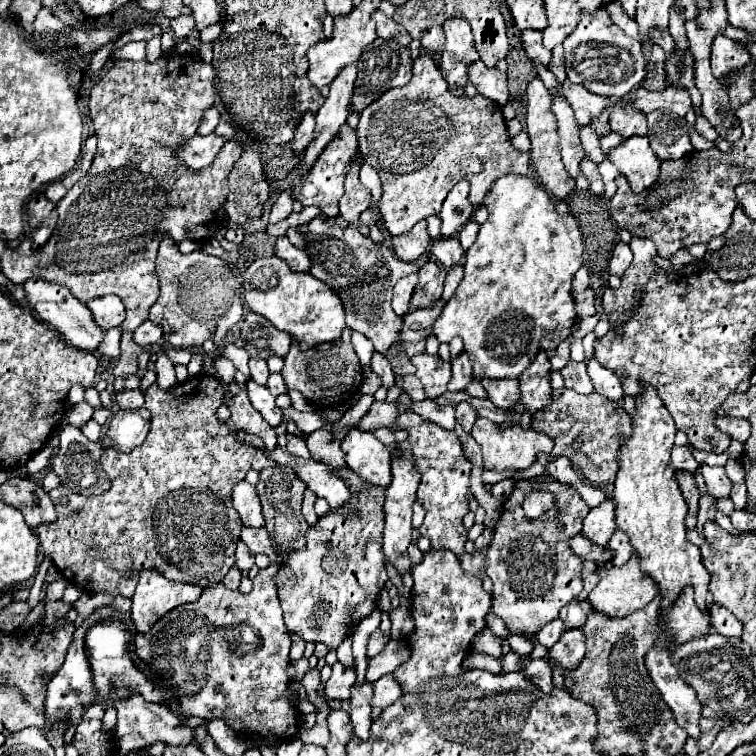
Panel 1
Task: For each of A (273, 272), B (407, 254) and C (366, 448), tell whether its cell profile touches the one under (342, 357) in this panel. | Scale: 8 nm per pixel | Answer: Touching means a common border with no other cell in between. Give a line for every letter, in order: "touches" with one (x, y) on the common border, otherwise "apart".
A: touches (320, 342)
B: apart
C: apart

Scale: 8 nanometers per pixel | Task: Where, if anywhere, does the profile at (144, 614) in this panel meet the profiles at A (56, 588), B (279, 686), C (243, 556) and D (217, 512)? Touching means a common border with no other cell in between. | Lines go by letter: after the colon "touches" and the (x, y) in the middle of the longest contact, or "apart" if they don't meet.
A: apart
B: touches (171, 610)
C: apart
D: touches (169, 579)

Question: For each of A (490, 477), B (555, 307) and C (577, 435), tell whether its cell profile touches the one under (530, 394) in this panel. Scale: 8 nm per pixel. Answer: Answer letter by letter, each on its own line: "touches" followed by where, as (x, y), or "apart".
A: apart
B: touches (533, 361)
C: touches (546, 404)

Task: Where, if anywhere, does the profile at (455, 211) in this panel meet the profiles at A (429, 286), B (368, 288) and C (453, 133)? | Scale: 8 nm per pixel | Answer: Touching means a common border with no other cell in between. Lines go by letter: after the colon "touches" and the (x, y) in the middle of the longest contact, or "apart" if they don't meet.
A: apart
B: apart
C: touches (452, 188)

